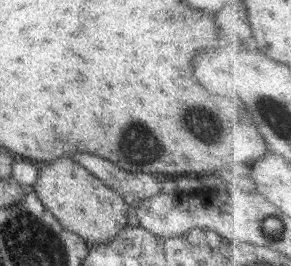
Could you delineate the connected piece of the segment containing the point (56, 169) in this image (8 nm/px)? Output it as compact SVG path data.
M64 157L39 165L40 174L31 190L64 228L72 230L88 243L108 243L128 225L129 204L80 164Z

